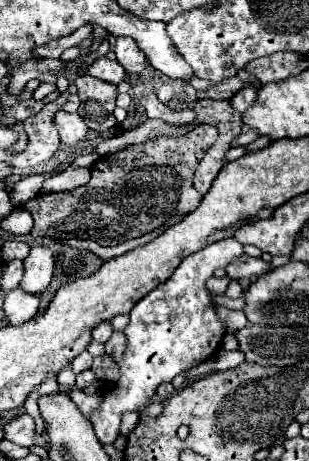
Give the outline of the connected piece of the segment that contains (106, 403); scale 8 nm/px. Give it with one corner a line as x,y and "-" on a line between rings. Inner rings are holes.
221,239
189,257
185,257
181,261
181,265
173,271
173,275
161,283
159,287
155,287
151,293
147,293
129,313
129,323
125,327
125,335
127,335
127,349
123,353
123,359
117,363
119,367
119,381
115,383
101,383
101,405
91,413
89,421
95,429
95,435
99,439
101,445
105,443
113,443
119,435
119,423
121,423
121,413
123,411
139,411
143,409
155,395
157,387
163,381
171,381
175,375
179,375
183,369
187,369
189,365
201,363
205,359
209,359
217,349
219,343
225,335
225,327
223,323
217,319
215,307
213,307
213,299
205,287
207,279
213,277
213,271
217,267
227,267
233,259
237,259
239,255
243,255
243,245
237,243
235,239

